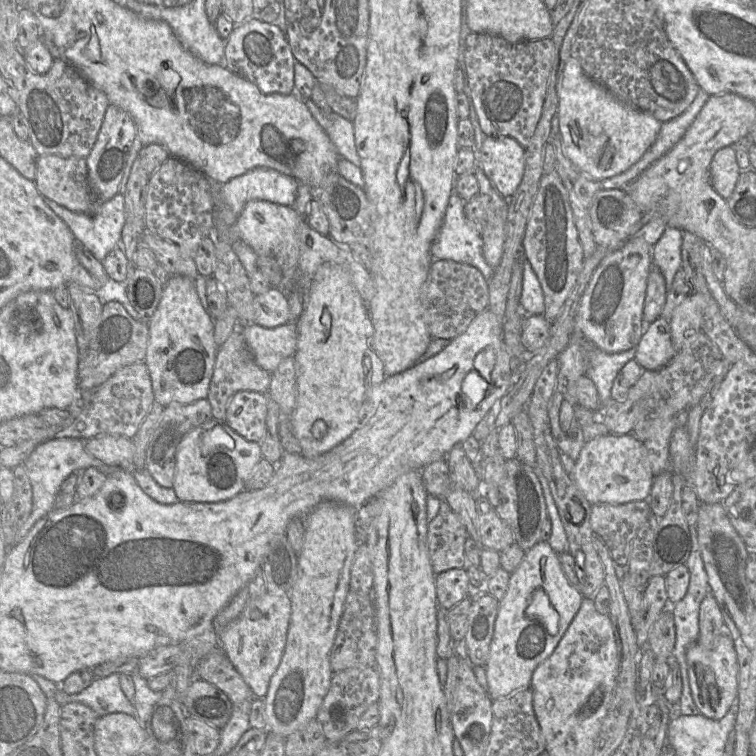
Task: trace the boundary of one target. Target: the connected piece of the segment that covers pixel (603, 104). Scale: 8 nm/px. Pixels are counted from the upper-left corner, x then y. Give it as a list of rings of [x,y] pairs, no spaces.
[[[573,57],[563,71],[558,120],[564,154],[576,169],[597,182],[619,175],[638,162],[654,143],[662,125],[651,114],[635,108],[588,77]]]

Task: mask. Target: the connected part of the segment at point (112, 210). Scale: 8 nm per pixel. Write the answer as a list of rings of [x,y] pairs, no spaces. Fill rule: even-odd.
[[[120,192],[110,200],[102,202],[91,214],[73,212],[50,198],[43,197],[43,199],[66,223],[76,241],[82,243],[101,262],[112,249],[120,245],[121,233],[125,224],[124,195]]]

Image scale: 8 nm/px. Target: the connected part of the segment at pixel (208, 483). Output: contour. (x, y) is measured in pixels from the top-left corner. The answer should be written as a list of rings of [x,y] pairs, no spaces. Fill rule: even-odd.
[[[214,418],[189,431],[176,449],[173,490],[179,501],[216,503],[245,489],[245,483],[262,459],[260,445],[247,441],[224,421]]]

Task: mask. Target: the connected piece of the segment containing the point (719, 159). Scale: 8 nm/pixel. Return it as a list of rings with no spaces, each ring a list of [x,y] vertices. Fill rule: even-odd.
[[[725,147],[715,153],[709,172],[715,191],[725,200],[730,198],[741,174],[733,147]]]

